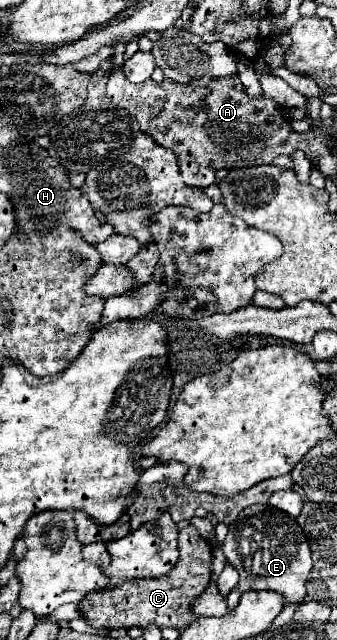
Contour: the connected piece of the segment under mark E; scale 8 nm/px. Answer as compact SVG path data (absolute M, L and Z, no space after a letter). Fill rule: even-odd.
M253 504L241 512L245 516L229 526L229 534L223 542L227 562L239 572L239 584L227 596L229 610L237 606L239 596L247 590L271 590L285 596L285 604L301 604L305 600L307 574L313 564L309 542L297 520L269 504Z

